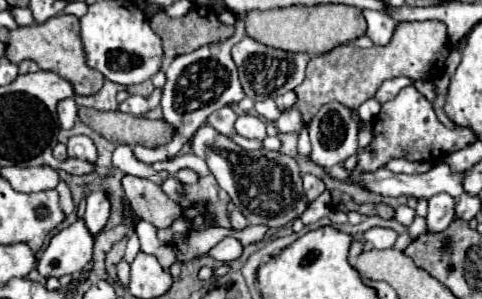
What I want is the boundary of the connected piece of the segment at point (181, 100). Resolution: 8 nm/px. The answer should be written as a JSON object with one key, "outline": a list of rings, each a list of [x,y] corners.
{"outline":[[[244,19],[236,21],[236,33],[226,41],[214,43],[214,45],[204,45],[192,53],[186,55],[178,55],[168,71],[166,71],[166,85],[162,89],[162,111],[164,111],[164,119],[166,123],[170,123],[174,127],[174,135],[172,141],[154,149],[132,149],[134,157],[142,163],[156,163],[156,161],[168,161],[172,159],[196,133],[198,127],[202,127],[206,123],[206,117],[212,111],[218,111],[226,105],[238,103],[242,101],[246,95],[242,91],[242,85],[238,81],[238,71],[236,65],[230,57],[230,49],[232,45],[240,42],[244,37]]]}

